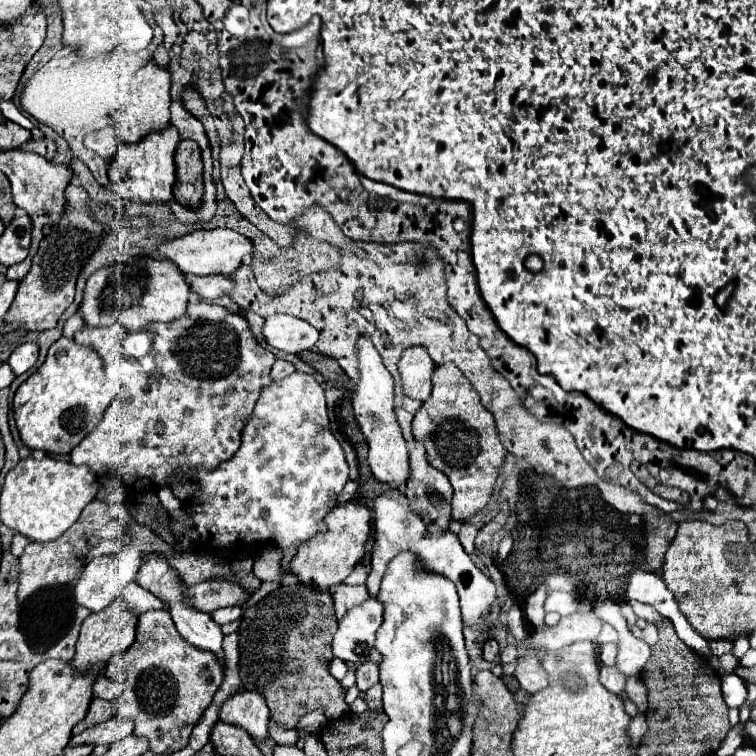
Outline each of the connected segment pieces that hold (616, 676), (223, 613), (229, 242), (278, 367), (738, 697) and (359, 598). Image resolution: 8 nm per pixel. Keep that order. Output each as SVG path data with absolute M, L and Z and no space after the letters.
M601 666L601 684L613 694L621 694L625 690L627 676L617 670L617 666Z
M235 606L235 608L219 608L219 610L215 610L215 612L211 614L211 618L213 618L215 624L223 626L223 624L227 624L227 622L239 620L239 618L241 618L241 608L239 608L239 606Z
M213 228L213 230L193 230L189 234L183 234L179 238L167 238L157 246L157 252L169 260L173 260L181 272L185 274L233 274L241 262L243 256L251 254L253 244L249 238L235 230L227 228Z
M275 360L273 368L271 368L271 378L273 380L281 380L281 378L293 374L293 372L295 372L295 366L291 362L287 362L287 360Z
M737 674L721 676L721 688L723 688L723 698L727 700L729 708L741 708L745 704L747 686L745 686L745 680L741 680Z
M339 584L333 592L333 600L335 600L335 612L337 612L337 618L341 620L347 610L363 604L365 600L369 598L365 586L347 586L347 584Z

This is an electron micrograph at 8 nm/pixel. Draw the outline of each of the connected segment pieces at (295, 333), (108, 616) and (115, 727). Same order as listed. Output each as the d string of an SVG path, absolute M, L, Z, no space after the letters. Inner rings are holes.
M289 314L269 316L263 326L263 336L273 348L291 354L313 350L319 340L319 332L311 324Z
M115 600L111 602L103 612L91 614L81 628L81 636L77 642L77 654L73 658L75 668L87 670L87 668L105 668L105 664L117 656L123 654L133 642L135 642L135 628L137 628L137 614L133 614L125 602Z
M113 716L101 724L95 724L81 734L71 738L71 746L79 744L115 744L129 736L133 732L133 720L119 720L119 716Z

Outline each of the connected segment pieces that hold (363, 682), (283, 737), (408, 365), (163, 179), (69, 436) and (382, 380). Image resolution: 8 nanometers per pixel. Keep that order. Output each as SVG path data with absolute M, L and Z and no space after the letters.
M365 662L355 670L355 676L357 676L357 688L361 692L367 692L373 684L379 682L379 668L377 668L377 664Z
M271 719L269 721L268 733L279 745L295 745L299 739L296 729L285 729Z
M411 346L399 360L403 392L409 398L425 402L431 396L431 374L435 364L423 346Z
M167 126L163 132L147 134L139 144L119 144L119 152L108 167L113 190L131 202L169 202L173 198L175 184L175 148L179 132Z
M59 338L47 354L47 360L43 362L43 366L33 372L15 392L13 398L13 408L15 408L15 422L19 428L19 434L23 438L23 442L27 444L27 448L31 450L45 450L49 454L59 454L59 456L67 456L71 452L71 448L75 448L75 444L79 444L79 440L83 440L83 436L91 434L99 420L103 418L103 412L109 408L113 394L105 388L107 380L105 380L105 370L103 370L103 360L99 358L99 354L83 344L77 344L73 338Z
M365 336L359 340L359 374L361 378L359 378L355 396L353 396L353 410L359 422L359 428L369 442L371 472L377 480L393 488L403 488L411 470L409 470L407 444L405 444L405 438L401 434L401 428L397 424L397 416L393 410L393 376L383 366L381 356L373 348L371 340Z

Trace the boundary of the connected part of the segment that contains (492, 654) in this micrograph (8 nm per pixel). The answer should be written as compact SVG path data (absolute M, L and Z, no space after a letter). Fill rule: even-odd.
M489 640L489 642L485 642L485 646L483 646L483 658L487 660L487 662L497 662L497 656L499 656L499 644L495 642L495 640Z

